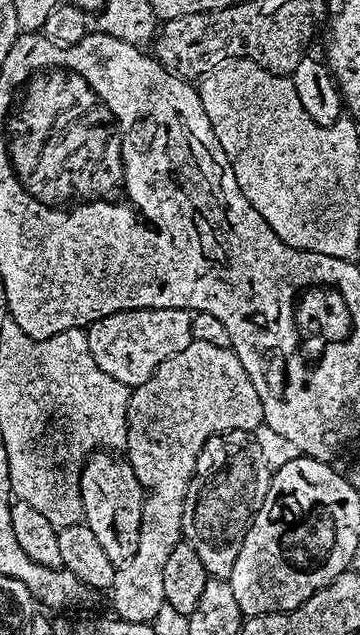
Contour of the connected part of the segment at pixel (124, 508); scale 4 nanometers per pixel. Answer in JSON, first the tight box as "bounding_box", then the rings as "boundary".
{"bounding_box":[79,452,143,564],"boundary":[[[95,452],[83,463],[79,481],[83,501],[83,522],[93,530],[98,543],[116,564],[129,560],[137,548],[141,528],[143,489],[126,457],[111,452]]]}

